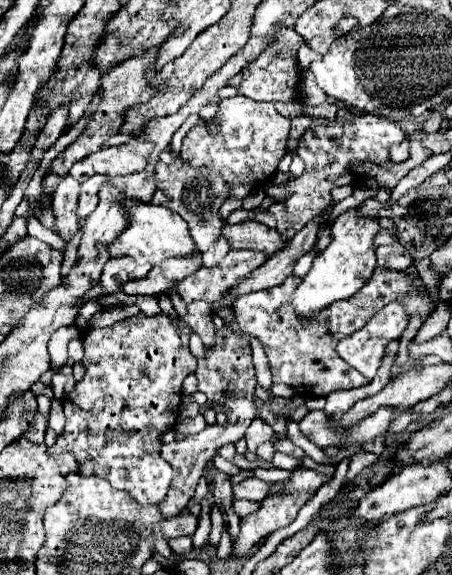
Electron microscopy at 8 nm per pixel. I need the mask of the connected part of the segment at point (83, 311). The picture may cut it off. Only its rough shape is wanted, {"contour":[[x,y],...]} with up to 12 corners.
{"contour":[[97,297],[85,301],[75,326],[87,328],[91,315],[99,311]]}

